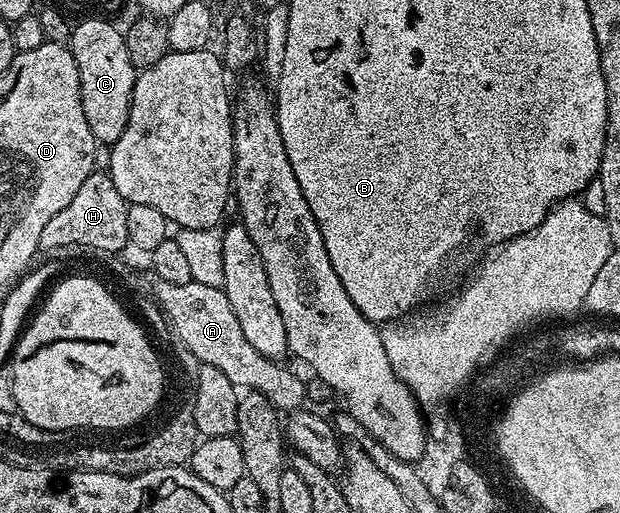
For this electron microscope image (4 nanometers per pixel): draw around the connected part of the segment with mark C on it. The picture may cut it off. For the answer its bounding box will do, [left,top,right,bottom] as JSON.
[68,17,138,146]

